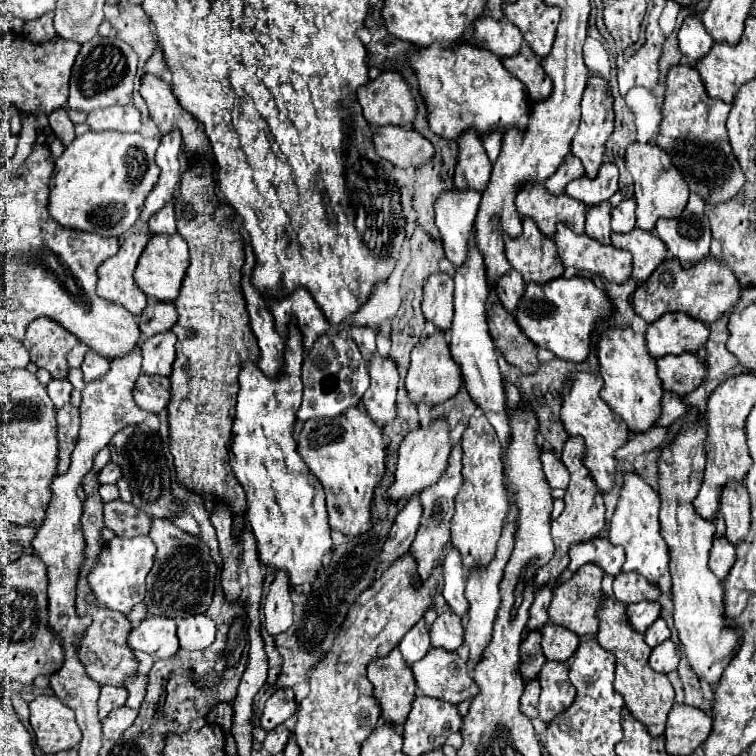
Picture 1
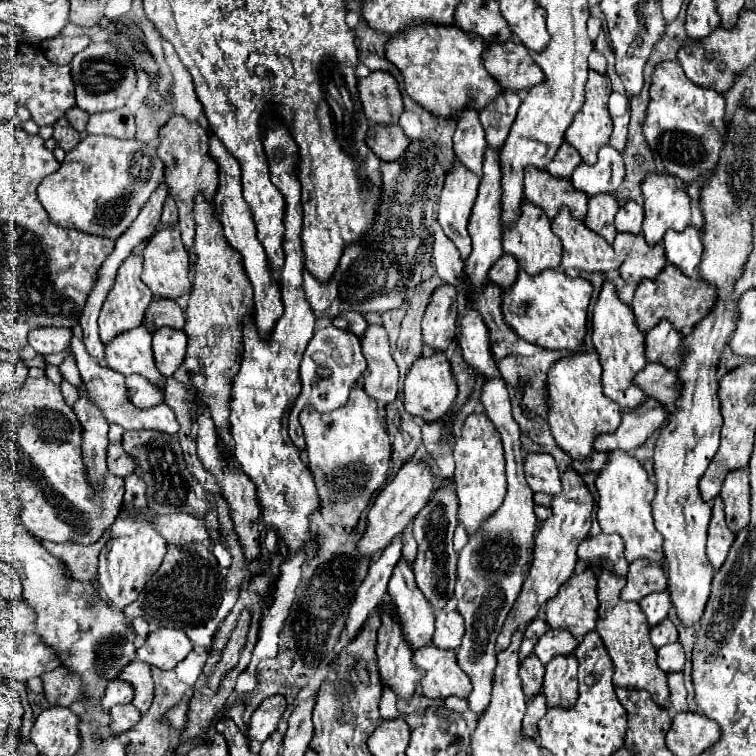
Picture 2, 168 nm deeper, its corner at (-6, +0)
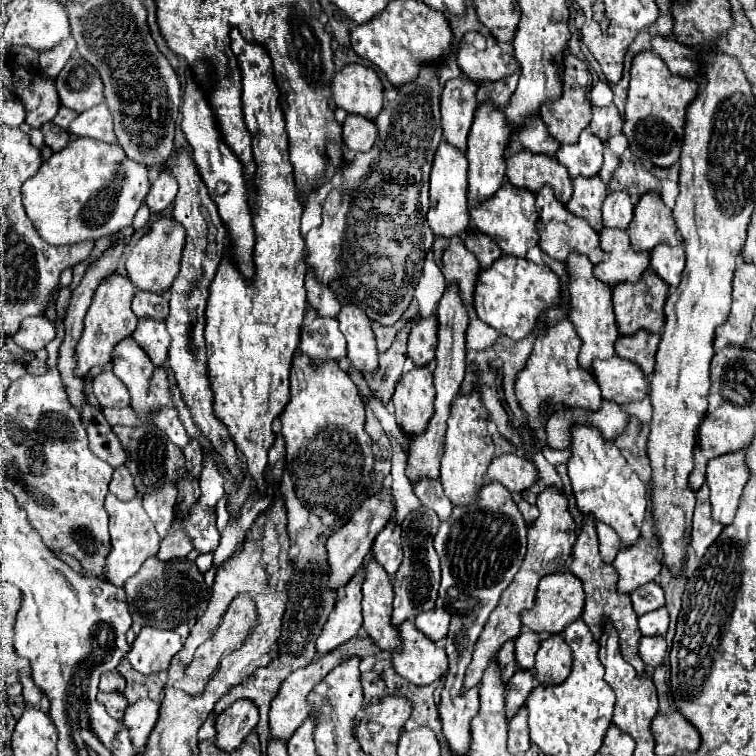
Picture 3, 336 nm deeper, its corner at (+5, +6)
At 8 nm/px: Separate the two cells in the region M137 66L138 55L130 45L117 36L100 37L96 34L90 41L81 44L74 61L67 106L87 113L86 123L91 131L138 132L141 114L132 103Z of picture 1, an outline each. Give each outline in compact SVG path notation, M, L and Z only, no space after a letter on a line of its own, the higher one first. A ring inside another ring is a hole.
M96 34L90 41L81 44L74 61L69 82L67 106L71 109L90 111L114 105L131 104L132 91L138 66L138 55L134 49L115 37L100 37Z
M131 103L90 111L86 123L91 131L135 133L140 129L142 122L140 112Z

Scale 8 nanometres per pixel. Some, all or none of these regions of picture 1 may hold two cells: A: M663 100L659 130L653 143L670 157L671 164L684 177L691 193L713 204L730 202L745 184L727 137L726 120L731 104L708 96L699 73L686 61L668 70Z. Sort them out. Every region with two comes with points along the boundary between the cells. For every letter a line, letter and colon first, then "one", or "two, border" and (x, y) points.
A: one

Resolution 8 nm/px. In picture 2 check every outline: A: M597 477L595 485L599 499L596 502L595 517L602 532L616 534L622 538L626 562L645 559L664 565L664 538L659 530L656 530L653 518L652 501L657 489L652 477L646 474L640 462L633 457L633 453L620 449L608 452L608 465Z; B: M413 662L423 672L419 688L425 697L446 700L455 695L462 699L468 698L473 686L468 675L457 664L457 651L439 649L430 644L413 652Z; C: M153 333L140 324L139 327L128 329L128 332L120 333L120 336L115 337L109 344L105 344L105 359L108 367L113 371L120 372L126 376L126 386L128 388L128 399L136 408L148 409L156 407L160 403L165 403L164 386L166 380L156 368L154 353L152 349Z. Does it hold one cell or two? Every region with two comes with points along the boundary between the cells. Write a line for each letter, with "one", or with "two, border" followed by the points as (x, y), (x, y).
A: one
B: one
C: two, border (126, 376), (136, 373), (145, 376), (154, 385), (162, 388)

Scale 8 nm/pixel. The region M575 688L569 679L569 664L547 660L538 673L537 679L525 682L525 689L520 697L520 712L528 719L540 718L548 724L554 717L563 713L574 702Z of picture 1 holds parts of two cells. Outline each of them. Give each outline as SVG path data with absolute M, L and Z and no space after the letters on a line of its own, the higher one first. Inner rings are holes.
M547 660L537 681L541 687L538 717L548 724L574 702L575 688L569 679L569 664Z
M537 679L525 682L525 689L520 697L520 712L523 713L523 716L528 717L528 719L538 718L537 706L539 704L540 693L541 687Z

